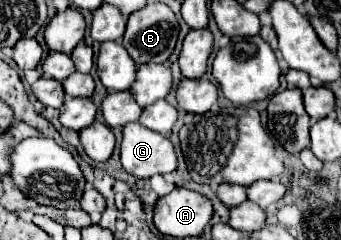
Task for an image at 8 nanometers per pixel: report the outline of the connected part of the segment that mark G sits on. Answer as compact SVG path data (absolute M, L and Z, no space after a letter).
M128 123L124 127L120 159L124 169L140 179L148 179L156 173L164 175L178 167L176 151L170 139L142 127L140 123Z

